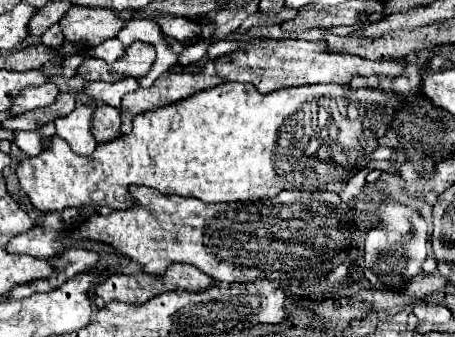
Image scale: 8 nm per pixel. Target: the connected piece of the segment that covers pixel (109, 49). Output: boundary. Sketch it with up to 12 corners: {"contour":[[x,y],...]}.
{"contour":[[116,37],[89,49],[89,54],[112,64],[126,54]]}

